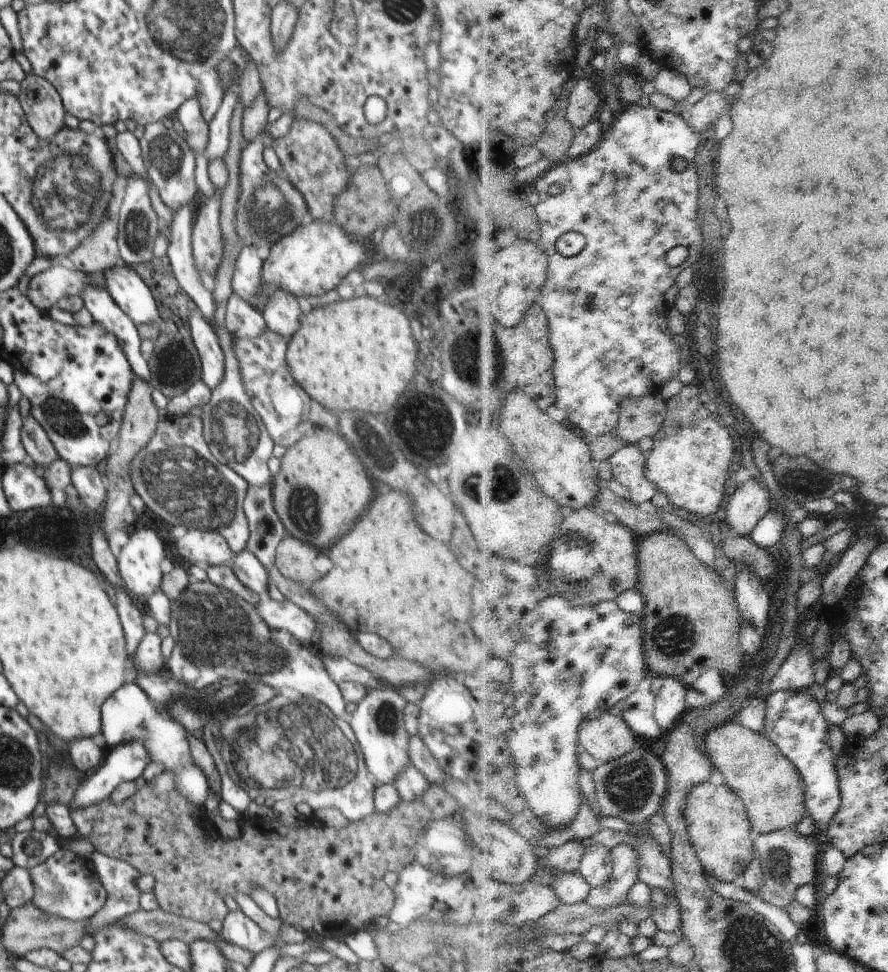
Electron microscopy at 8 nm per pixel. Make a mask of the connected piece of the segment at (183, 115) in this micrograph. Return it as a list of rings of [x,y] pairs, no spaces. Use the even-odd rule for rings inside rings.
[[[196,98],[186,100],[177,110],[176,116],[186,132],[186,142],[196,158],[200,152],[205,152],[209,138],[209,126],[202,118],[200,102]]]

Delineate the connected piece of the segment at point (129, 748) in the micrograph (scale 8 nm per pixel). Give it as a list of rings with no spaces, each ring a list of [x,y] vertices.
[[[142,742],[118,745],[106,756],[104,764],[76,790],[70,809],[80,810],[88,804],[98,804],[108,799],[118,784],[135,781],[142,776],[149,762],[152,762],[152,758],[149,758]]]

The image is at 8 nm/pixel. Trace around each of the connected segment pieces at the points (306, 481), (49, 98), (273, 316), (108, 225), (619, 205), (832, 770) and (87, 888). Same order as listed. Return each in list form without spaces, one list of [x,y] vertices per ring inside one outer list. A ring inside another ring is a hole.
[[[316,425],[308,435],[286,449],[280,466],[280,471],[273,478],[274,510],[288,533],[295,539],[308,542],[320,552],[327,552],[332,542],[350,532],[356,518],[368,508],[370,498],[374,496],[374,488],[364,470],[363,462],[346,438],[336,430]]]
[[[36,74],[25,75],[20,83],[19,101],[28,124],[38,138],[54,138],[66,126],[65,110],[60,94],[47,80]]]
[[[282,288],[270,292],[268,304],[261,312],[268,329],[274,334],[280,334],[280,338],[284,338],[286,342],[290,342],[296,330],[300,330],[302,313],[296,296]]]
[[[116,177],[113,184],[112,202],[104,212],[104,222],[100,222],[92,236],[80,242],[68,254],[72,264],[82,272],[101,273],[107,269],[125,264],[119,254],[117,244],[118,212],[124,199],[126,179]]]
[[[633,104],[633,107],[614,118],[613,125],[604,137],[604,140],[590,154],[569,163],[561,162],[559,166],[552,168],[544,178],[540,178],[532,188],[540,194],[538,204],[538,216],[542,225],[540,232],[541,244],[548,249],[551,258],[552,272],[550,280],[541,296],[541,303],[550,320],[550,338],[552,346],[556,352],[555,377],[558,393],[559,408],[569,413],[569,420],[592,434],[594,437],[604,436],[615,432],[620,424],[620,414],[622,414],[622,404],[626,398],[644,398],[650,394],[661,392],[668,380],[676,378],[682,373],[682,350],[684,346],[676,342],[676,336],[670,328],[668,314],[673,306],[668,304],[667,295],[672,286],[678,282],[678,276],[686,270],[692,268],[700,258],[702,258],[702,246],[704,246],[704,229],[700,220],[700,172],[696,168],[696,156],[700,148],[700,134],[692,130],[688,124],[686,115],[678,115],[673,111],[664,112],[656,106],[648,107]],[[571,232],[581,232],[585,235],[587,243],[579,255],[573,257],[562,256],[556,249],[558,240],[563,234]],[[676,246],[687,246],[690,256],[687,261],[679,267],[672,268],[668,264],[668,254]]]
[[[808,690],[775,692],[769,697],[767,704],[767,721],[762,733],[772,739],[801,770],[807,784],[808,814],[816,820],[816,838],[821,841],[826,837],[825,829],[830,828],[843,805],[838,757],[830,742],[826,742],[832,734],[830,720],[826,718],[820,700],[816,700],[816,696]]]
[[[58,849],[48,860],[29,870],[35,892],[31,902],[44,910],[44,914],[56,914],[56,918],[72,920],[91,918],[106,902],[106,890],[94,871],[92,860],[81,859],[72,850]]]

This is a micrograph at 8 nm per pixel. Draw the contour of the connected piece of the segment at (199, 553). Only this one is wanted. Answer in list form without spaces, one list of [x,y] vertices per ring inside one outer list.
[[[188,528],[174,542],[176,552],[190,564],[206,566],[227,565],[232,560],[232,550],[228,542],[214,530]]]

